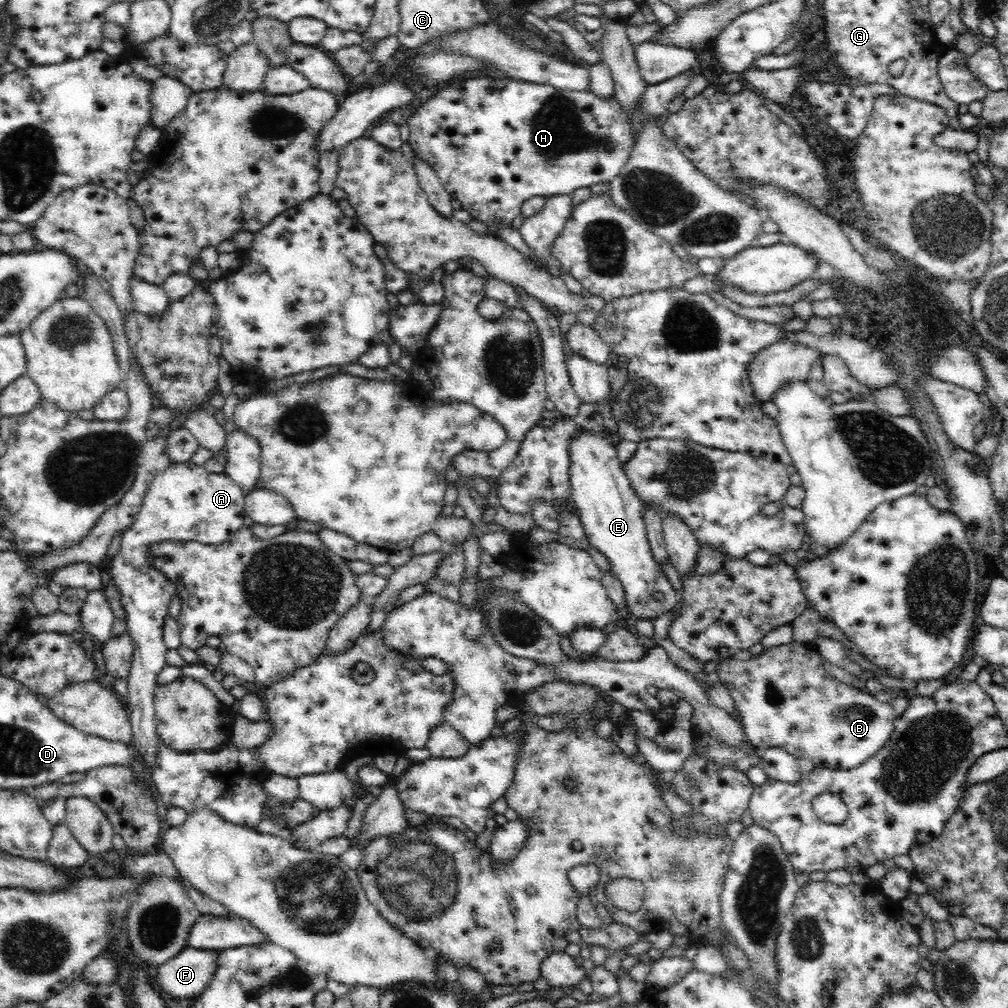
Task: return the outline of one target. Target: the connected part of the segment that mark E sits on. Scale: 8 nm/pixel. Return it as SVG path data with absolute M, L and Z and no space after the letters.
M588 431L570 444L571 500L589 545L603 554L624 588L627 621L656 621L678 604L679 594L664 575L650 548L642 518L643 504L632 489L624 466L618 460L611 437Z

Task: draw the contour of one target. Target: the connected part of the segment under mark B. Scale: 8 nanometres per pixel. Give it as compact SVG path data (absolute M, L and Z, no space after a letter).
M790 641L764 648L749 660L729 658L721 663L718 667L719 682L731 691L740 711L744 733L749 737L750 744L760 750L778 747L797 759L801 756L809 758L818 768L852 770L876 754L892 735L896 717L887 703L887 697L874 698L866 691L842 683L826 672L824 662L805 643Z

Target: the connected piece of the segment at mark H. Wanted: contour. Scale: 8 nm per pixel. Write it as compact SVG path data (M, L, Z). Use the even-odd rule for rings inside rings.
M477 77L456 82L456 86L442 89L434 98L424 102L418 112L408 120L411 136L407 141L412 151L423 161L429 162L436 174L440 178L444 189L452 200L458 200L461 209L466 210L471 216L471 220L476 220L486 226L487 235L497 237L502 228L510 228L512 220L520 212L520 206L532 196L554 196L557 194L571 194L578 188L591 187L598 183L610 183L628 165L628 160L632 156L636 145L635 130L633 122L626 112L616 102L616 99L602 98L592 91L574 92L572 90L558 90L548 84L536 84L532 82L522 82L508 78Z

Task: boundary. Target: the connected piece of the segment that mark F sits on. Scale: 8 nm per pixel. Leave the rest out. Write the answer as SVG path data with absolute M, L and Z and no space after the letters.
M184 947L169 961L160 964L157 980L174 998L192 998L204 992L218 970L220 949Z

